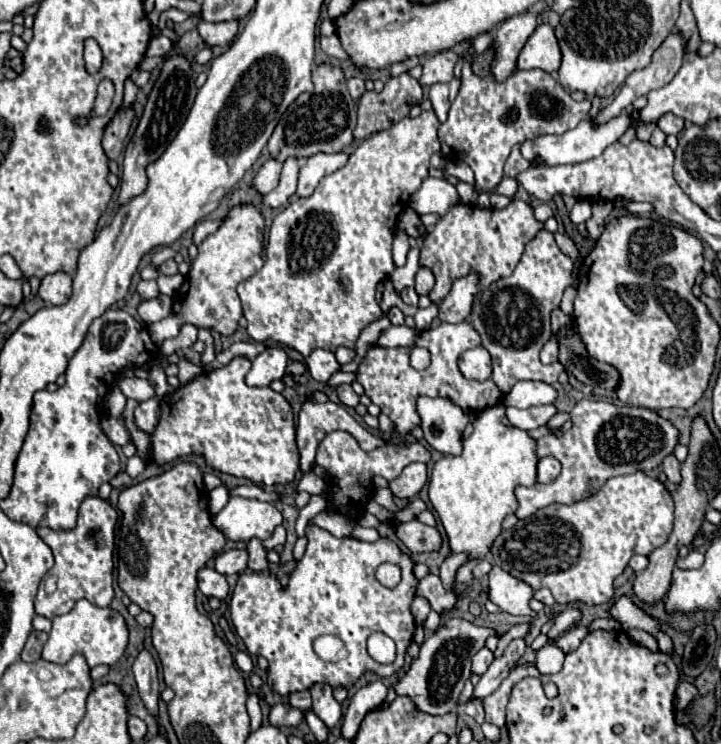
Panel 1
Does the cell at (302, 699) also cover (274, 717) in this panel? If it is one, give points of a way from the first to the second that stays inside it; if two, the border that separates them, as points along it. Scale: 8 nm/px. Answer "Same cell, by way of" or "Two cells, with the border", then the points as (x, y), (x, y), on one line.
Two cells, with the border (288, 702), (289, 704), (292, 704), (295, 708), (300, 708), (301, 710), (306, 711)

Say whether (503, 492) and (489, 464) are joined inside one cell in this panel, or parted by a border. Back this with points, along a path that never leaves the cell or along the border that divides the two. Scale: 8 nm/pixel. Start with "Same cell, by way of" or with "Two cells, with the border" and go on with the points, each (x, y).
Same cell, by way of (490, 478)

